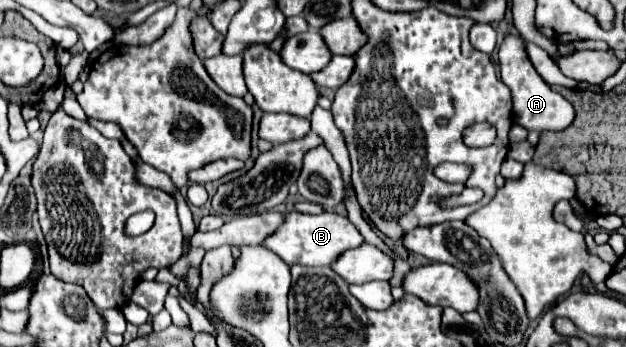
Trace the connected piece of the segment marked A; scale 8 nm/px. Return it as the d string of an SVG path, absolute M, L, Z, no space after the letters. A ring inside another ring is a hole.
M506 36L504 42L502 42L502 46L500 46L500 74L502 74L502 82L512 92L514 122L520 124L520 126L524 126L526 130L534 130L538 134L566 130L574 122L576 110L574 110L574 106L568 100L562 98L562 94L554 92L540 78L540 74L534 70L532 62L526 56L524 44L526 42L520 36Z

